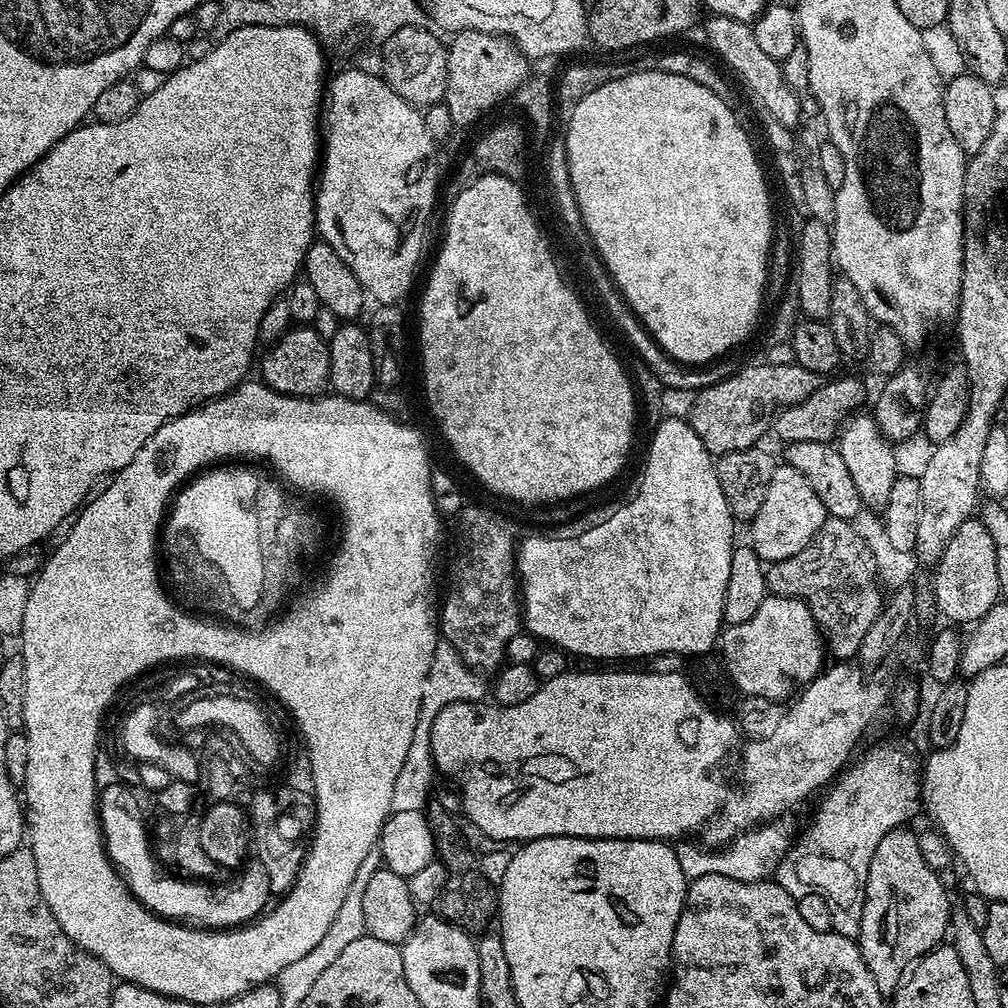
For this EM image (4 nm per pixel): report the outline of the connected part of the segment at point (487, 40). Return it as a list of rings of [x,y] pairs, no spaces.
[[[466,29],[453,35],[448,49],[448,77],[442,103],[450,110],[453,125],[472,124],[507,96],[515,97],[530,75],[530,60],[513,41],[490,32]]]

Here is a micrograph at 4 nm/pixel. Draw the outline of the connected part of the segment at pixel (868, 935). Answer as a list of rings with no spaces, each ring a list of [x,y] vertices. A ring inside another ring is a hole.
[[[904,826],[894,828],[890,834],[886,834],[886,838],[882,838],[882,842],[878,842],[878,850],[874,850],[874,858],[870,862],[866,898],[862,906],[862,926],[858,937],[860,953],[870,974],[874,974],[878,990],[885,994],[895,993],[910,966],[915,965],[921,956],[941,947],[950,932],[950,894],[942,886],[938,873],[922,858],[919,835],[908,830]]]

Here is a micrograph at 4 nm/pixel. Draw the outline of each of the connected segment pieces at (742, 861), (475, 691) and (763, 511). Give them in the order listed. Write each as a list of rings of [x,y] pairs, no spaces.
[[[769,820],[741,832],[731,844],[719,850],[699,852],[694,845],[684,843],[688,842],[675,845],[676,857],[682,866],[682,874],[687,876],[689,881],[702,878],[706,874],[722,874],[740,882],[754,882],[775,873],[780,859],[792,847],[794,840],[788,837],[788,828],[784,828],[784,824]]]
[[[441,639],[434,650],[434,662],[430,662],[428,678],[424,682],[422,706],[418,710],[418,726],[414,726],[414,738],[410,738],[406,762],[402,762],[402,770],[398,770],[398,779],[394,782],[394,798],[390,798],[393,812],[414,810],[429,803],[432,779],[437,779],[438,776],[430,746],[430,730],[434,726],[434,718],[448,704],[483,701],[486,696],[484,680],[485,677],[481,673],[469,668],[468,663],[460,657],[458,650],[454,650],[449,640]]]
[[[786,462],[776,466],[766,496],[758,514],[750,521],[749,541],[761,560],[769,564],[798,554],[820,532],[828,515],[822,500],[814,493],[806,478]]]

